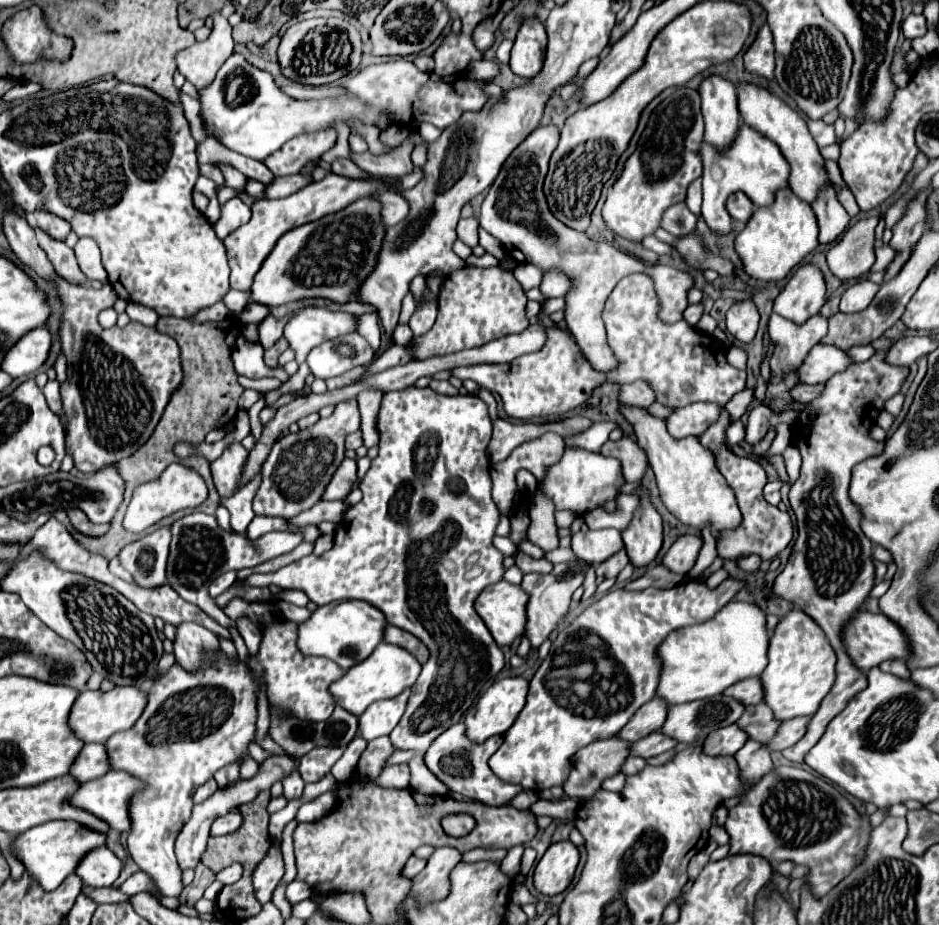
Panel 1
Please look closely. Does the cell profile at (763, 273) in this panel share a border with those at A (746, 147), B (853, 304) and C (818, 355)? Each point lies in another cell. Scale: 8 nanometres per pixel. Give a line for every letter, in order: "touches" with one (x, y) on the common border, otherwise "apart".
A: touches (773, 198)
B: apart
C: apart

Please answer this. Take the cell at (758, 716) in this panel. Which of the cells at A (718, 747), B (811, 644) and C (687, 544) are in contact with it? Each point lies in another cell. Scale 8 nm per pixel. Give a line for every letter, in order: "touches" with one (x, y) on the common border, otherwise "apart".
A: touches (742, 730)
B: touches (771, 712)
C: apart

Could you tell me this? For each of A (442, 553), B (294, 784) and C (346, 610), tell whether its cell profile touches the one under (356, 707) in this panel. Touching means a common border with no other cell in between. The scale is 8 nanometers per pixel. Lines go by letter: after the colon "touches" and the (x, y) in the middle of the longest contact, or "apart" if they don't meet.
A: touches (417, 676)
B: apart
C: touches (365, 659)

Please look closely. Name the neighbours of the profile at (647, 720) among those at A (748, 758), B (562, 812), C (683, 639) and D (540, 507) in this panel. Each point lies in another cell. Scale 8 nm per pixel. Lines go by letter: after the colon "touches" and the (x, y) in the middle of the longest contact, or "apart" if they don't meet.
A: apart
B: apart
C: touches (662, 700)
D: apart

